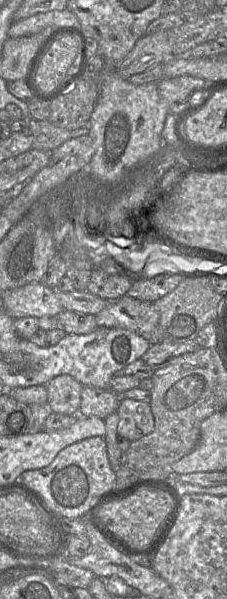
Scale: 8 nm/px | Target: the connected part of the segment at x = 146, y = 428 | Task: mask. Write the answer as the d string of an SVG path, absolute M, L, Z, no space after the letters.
M121 398L117 413L117 433L130 442L139 440L154 430L154 417L149 403Z

